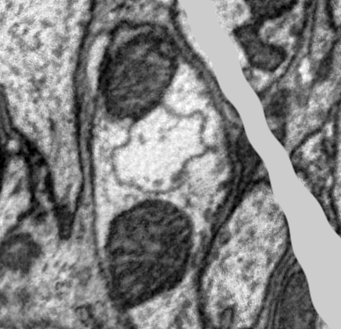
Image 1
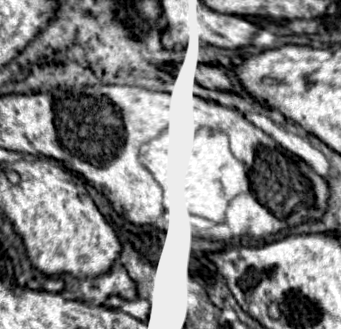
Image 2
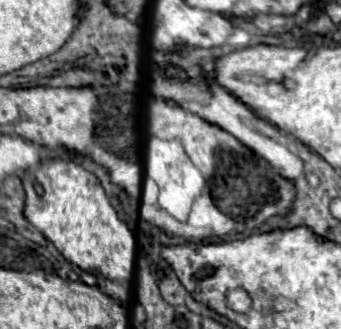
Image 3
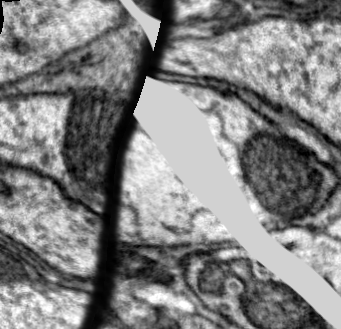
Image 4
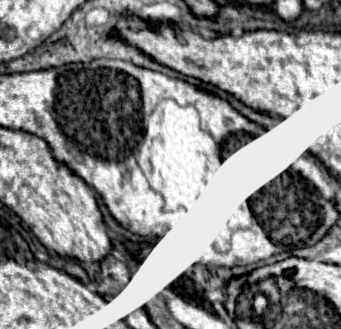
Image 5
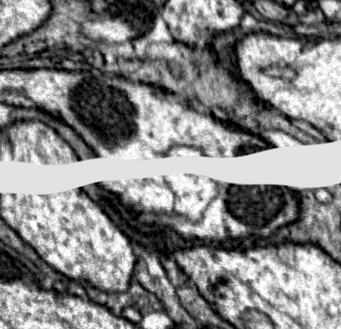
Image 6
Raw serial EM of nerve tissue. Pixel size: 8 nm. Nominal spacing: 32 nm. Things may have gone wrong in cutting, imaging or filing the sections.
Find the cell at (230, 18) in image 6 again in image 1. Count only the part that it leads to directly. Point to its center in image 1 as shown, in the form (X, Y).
(14, 198)

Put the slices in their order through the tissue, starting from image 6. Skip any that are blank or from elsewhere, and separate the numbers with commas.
6, 3, 2, 1, 4, 5

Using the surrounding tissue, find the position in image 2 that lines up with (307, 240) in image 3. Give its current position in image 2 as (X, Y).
(335, 242)

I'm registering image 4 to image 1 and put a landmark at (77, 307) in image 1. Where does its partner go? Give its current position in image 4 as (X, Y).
(107, 56)

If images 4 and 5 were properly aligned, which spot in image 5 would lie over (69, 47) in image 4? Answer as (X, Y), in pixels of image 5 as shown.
(46, 33)

